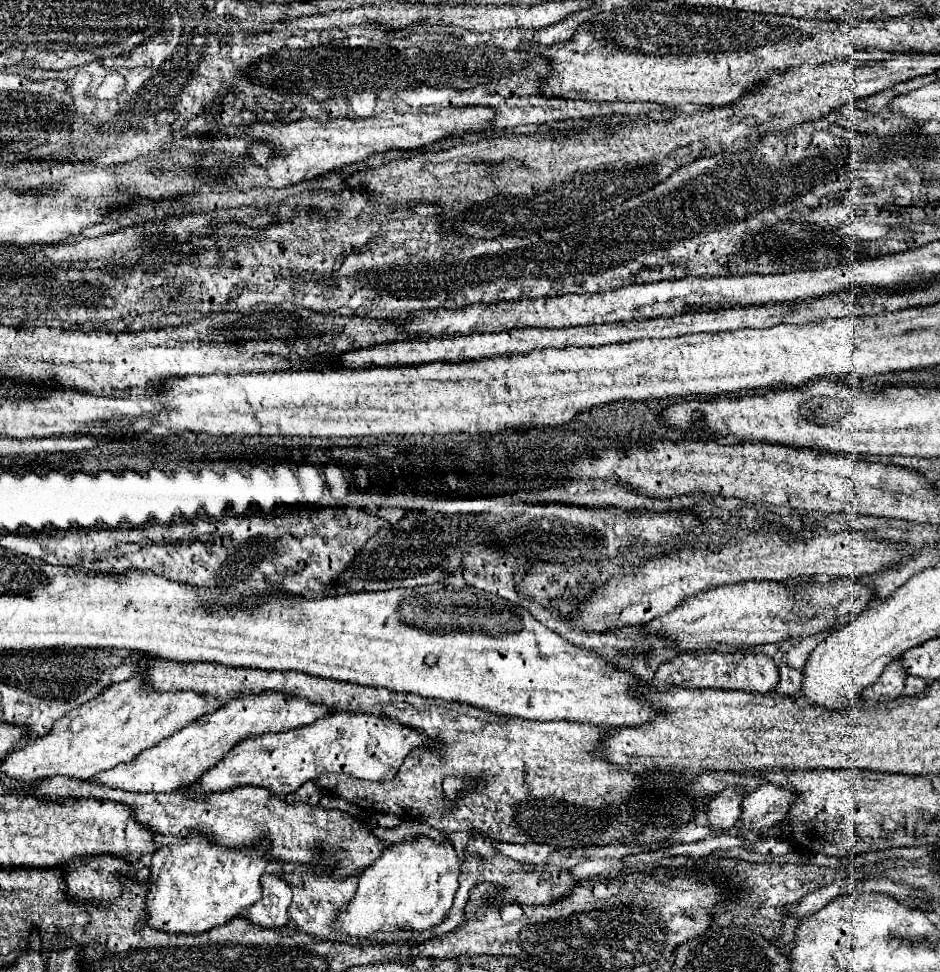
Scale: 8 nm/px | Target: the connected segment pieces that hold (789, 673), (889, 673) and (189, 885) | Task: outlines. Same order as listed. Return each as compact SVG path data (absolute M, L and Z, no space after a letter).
M780 663L778 665L778 671L780 671L780 683L776 685L776 691L788 691L792 695L800 693L800 687L802 687L802 681L804 681L802 671L792 669L786 663Z
M892 661L884 673L880 675L880 679L876 683L872 683L870 687L864 689L862 697L864 699L872 699L872 701L888 701L888 699L898 699L904 691L904 681L906 681L906 671L902 667L902 661Z
M192 831L186 837L178 839L176 843L156 849L152 853L152 863L150 863L152 887L148 893L148 925L168 933L202 933L228 923L240 911L254 905L262 895L260 877L266 865L270 863L266 853L270 841L262 839L258 845L260 849L256 851L226 851L216 845L212 835L204 831Z

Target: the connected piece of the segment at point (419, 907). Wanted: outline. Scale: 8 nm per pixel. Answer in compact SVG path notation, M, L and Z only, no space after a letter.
M420 835L390 845L360 875L358 893L344 911L338 911L334 929L366 939L368 935L390 925L414 931L440 925L452 907L452 899L458 889L458 875L458 853L450 837L444 837L444 841L434 841L432 837Z

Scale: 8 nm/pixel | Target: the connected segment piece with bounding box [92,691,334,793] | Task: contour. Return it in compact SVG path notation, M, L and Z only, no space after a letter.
M278 691L246 695L246 697L230 701L228 705L220 707L212 715L202 715L200 719L192 721L188 727L162 739L156 747L142 751L130 763L104 771L104 773L92 777L92 781L108 785L108 787L124 789L124 791L174 793L176 789L186 787L188 783L192 785L196 779L200 779L200 775L204 775L204 771L208 771L212 765L216 765L242 739L248 739L252 735L288 731L294 727L310 725L316 719L326 717L330 713L334 713L334 711L326 705L310 703L308 699L284 695Z

